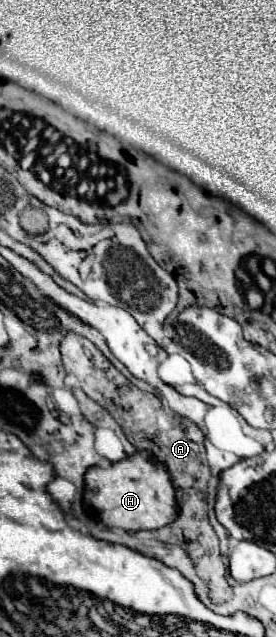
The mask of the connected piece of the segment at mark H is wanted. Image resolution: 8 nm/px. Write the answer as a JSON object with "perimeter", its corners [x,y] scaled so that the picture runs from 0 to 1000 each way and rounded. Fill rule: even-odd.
{"perimeter":[[[500,708],[449,724],[399,727],[384,736],[326,733],[312,743],[312,771],[326,771],[355,815],[384,827],[442,827],[457,834],[580,830],[616,824],[645,808],[638,771],[609,736],[529,708]]]}

